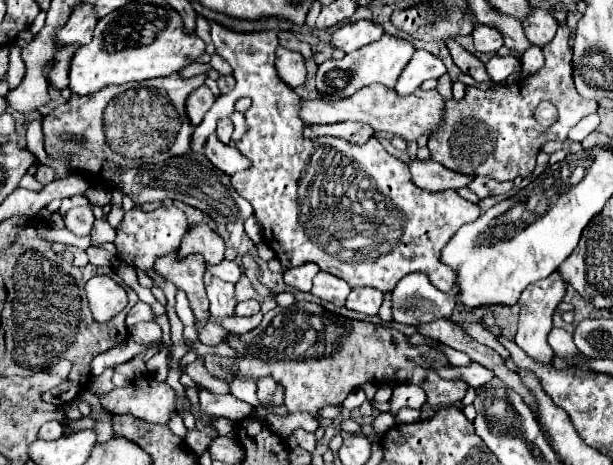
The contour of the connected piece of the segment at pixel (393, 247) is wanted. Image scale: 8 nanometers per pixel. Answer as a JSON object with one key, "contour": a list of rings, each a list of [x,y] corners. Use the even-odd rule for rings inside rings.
{"contour":[[[211,22],[211,36],[219,56],[223,56],[235,76],[235,88],[215,100],[213,108],[205,114],[203,122],[193,130],[189,152],[201,152],[205,140],[215,132],[217,118],[229,118],[233,114],[235,100],[248,96],[253,100],[251,108],[245,112],[247,132],[241,140],[237,140],[237,150],[251,160],[251,168],[239,172],[231,178],[233,188],[239,196],[249,200],[253,206],[253,216],[261,224],[263,242],[275,252],[275,258],[281,262],[283,270],[313,262],[323,272],[329,272],[337,278],[343,278],[351,288],[369,286],[377,288],[383,294],[391,292],[395,284],[409,272],[423,272],[429,276],[431,284],[441,292],[449,292],[455,286],[455,276],[445,268],[439,260],[441,248],[451,240],[453,232],[461,228],[465,222],[473,222],[479,218],[479,206],[457,196],[455,190],[445,192],[421,192],[405,172],[405,162],[389,156],[377,138],[371,138],[363,146],[353,146],[341,138],[315,138],[307,140],[301,136],[305,124],[297,120],[297,112],[293,112],[293,104],[301,100],[297,92],[285,88],[277,74],[273,72],[275,50],[279,38],[275,32],[253,32],[239,34],[231,32],[215,22]]]}

